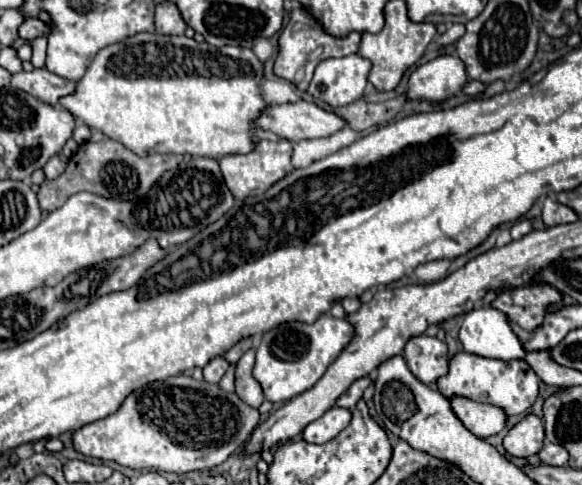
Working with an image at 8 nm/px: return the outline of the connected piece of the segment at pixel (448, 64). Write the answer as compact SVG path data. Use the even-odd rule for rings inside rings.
M437 56L435 60L415 68L407 82L407 100L443 102L467 84L467 72L459 56Z

